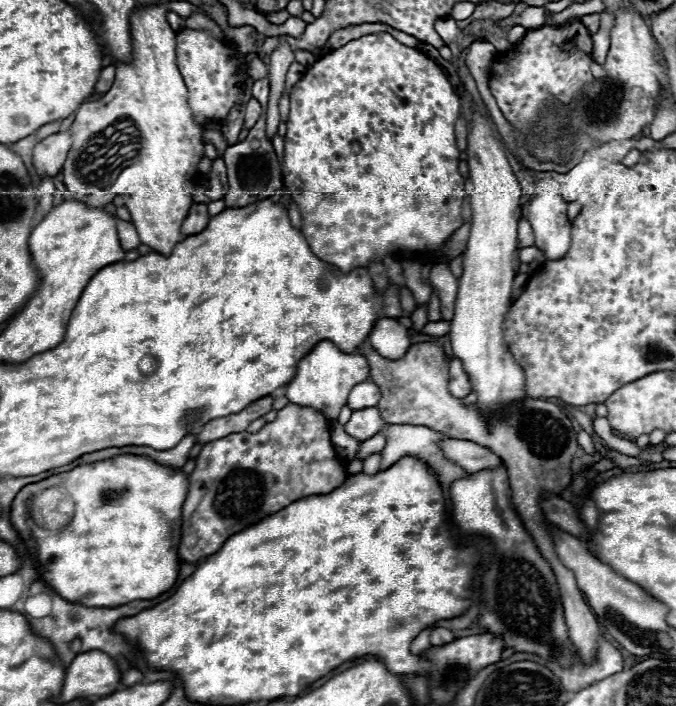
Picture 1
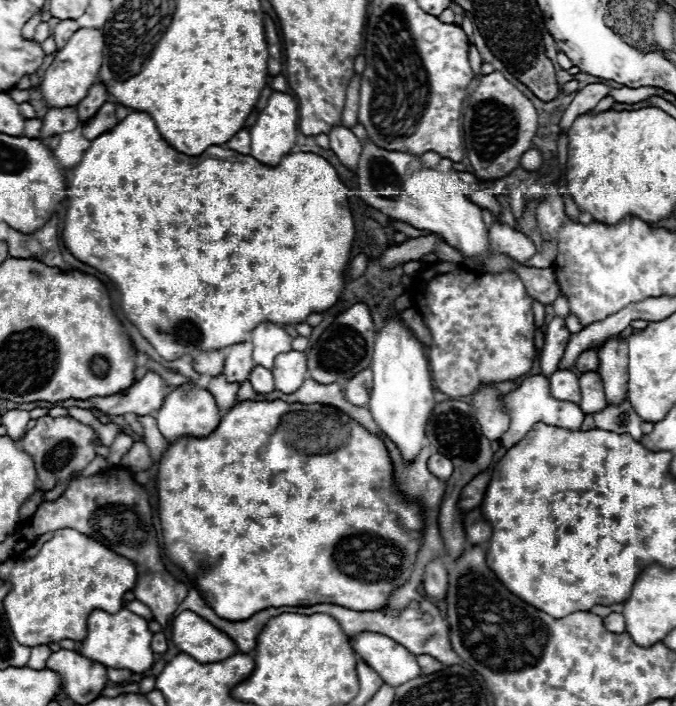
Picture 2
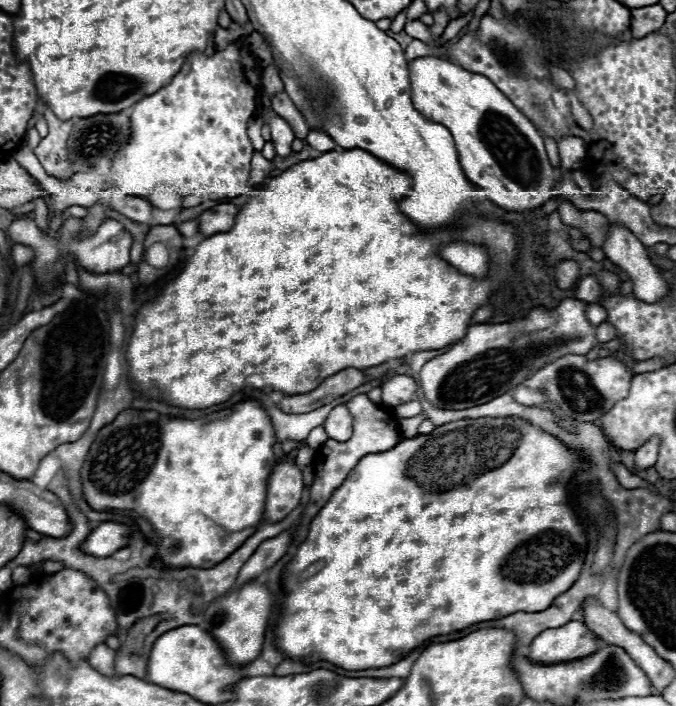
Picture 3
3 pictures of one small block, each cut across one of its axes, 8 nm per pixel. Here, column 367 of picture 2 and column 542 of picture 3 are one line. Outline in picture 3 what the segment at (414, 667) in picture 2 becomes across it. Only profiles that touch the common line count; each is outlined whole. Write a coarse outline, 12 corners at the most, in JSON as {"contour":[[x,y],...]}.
{"contour":[[584,622],[540,632],[528,658],[556,664],[590,656],[600,638]]}

